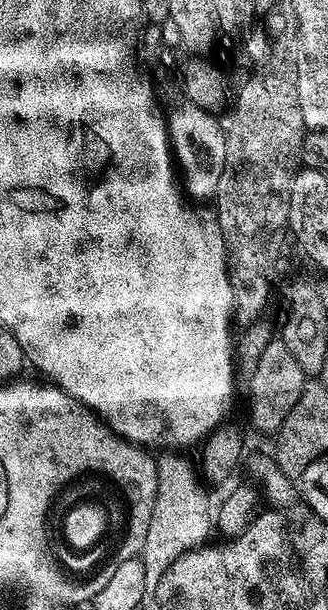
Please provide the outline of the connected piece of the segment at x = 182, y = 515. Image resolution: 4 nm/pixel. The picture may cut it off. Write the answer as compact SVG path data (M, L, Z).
M179 459L158 460L157 497L141 554L148 584L158 583L178 559L204 546L208 542L207 534L213 531L213 507L199 492L198 483L201 481L196 468L192 464L191 467Z

